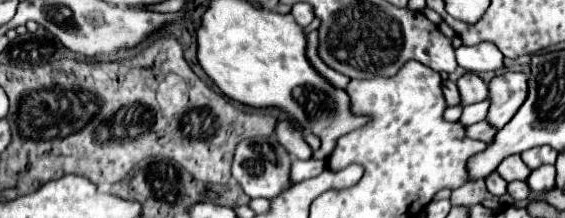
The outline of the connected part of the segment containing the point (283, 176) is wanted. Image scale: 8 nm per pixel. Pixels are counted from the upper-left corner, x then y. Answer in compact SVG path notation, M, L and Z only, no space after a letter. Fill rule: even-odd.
M275 137L243 139L237 145L231 173L251 199L257 199L257 197L273 199L281 195L287 187L291 187L291 177L289 177L291 175L291 155Z

